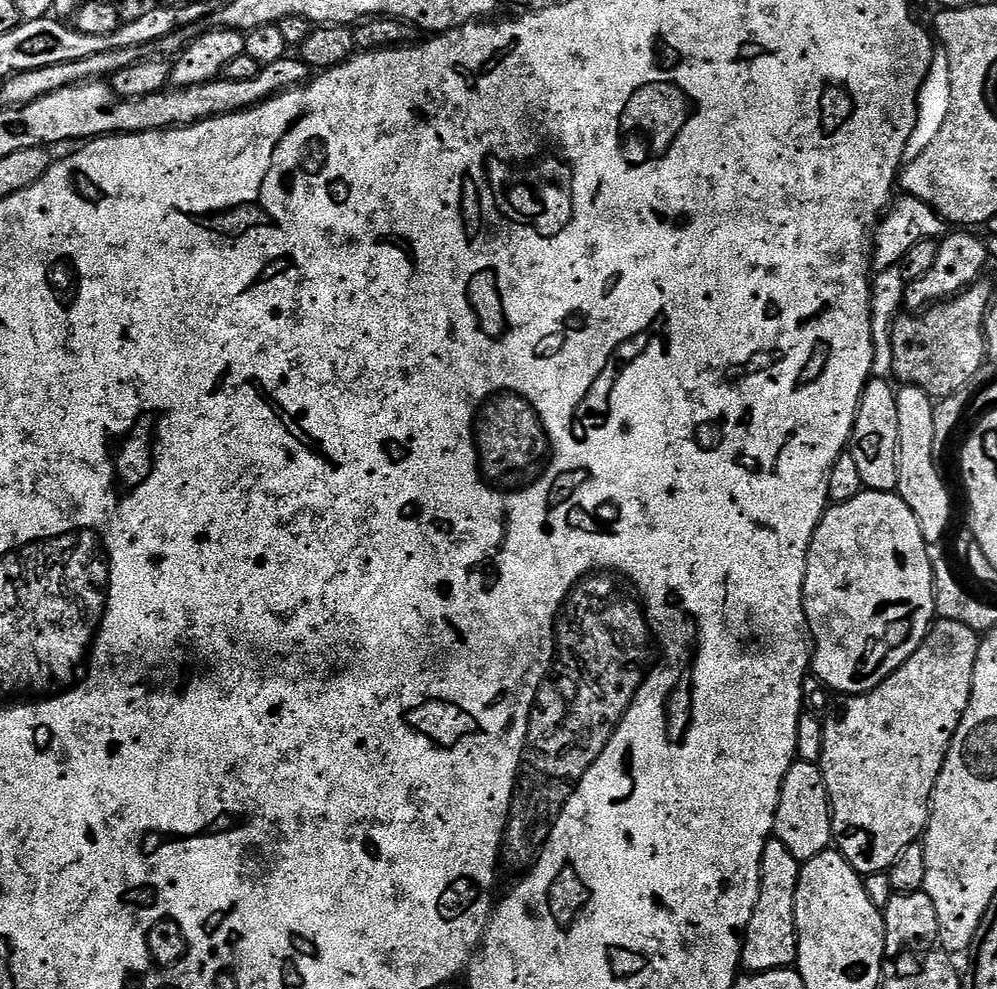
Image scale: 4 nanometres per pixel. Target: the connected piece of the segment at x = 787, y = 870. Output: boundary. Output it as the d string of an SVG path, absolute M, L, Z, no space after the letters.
M771 839L766 842L766 846L762 850L762 866L760 867L760 893L758 894L758 902L754 906L754 914L750 918L748 928L744 932L744 948L740 951L740 959L743 967L749 973L754 972L773 972L779 968L792 968L796 963L796 891L798 890L798 878L800 877L801 861L794 858L794 854L790 854L790 850L786 850L786 846L782 846L782 842L778 839Z

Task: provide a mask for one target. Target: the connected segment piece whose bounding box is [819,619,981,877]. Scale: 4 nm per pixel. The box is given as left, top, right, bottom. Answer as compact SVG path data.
M937 619L928 632L928 636L914 650L914 654L902 665L886 682L882 682L873 692L864 692L861 696L844 696L841 699L840 709L829 720L823 721L824 745L820 755L819 766L824 775L826 790L832 801L832 838L835 847L854 866L854 870L861 876L872 876L876 872L887 873L888 867L906 850L906 846L917 843L923 837L925 828L928 827L928 814L932 807L932 791L936 789L938 774L946 762L946 754L952 745L954 734L966 714L966 706L970 702L972 683L974 682L974 662L978 658L981 637L970 626L962 626L962 622L950 622L949 620Z

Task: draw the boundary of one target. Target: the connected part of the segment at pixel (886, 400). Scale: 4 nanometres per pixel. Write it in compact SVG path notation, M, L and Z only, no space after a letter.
M873 378L868 381L858 406L858 414L854 422L850 451L854 462L858 462L858 470L862 473L862 482L865 489L870 492L896 492L898 489L898 466L896 459L900 456L898 446L898 402L896 401L897 389L891 388L884 380Z

